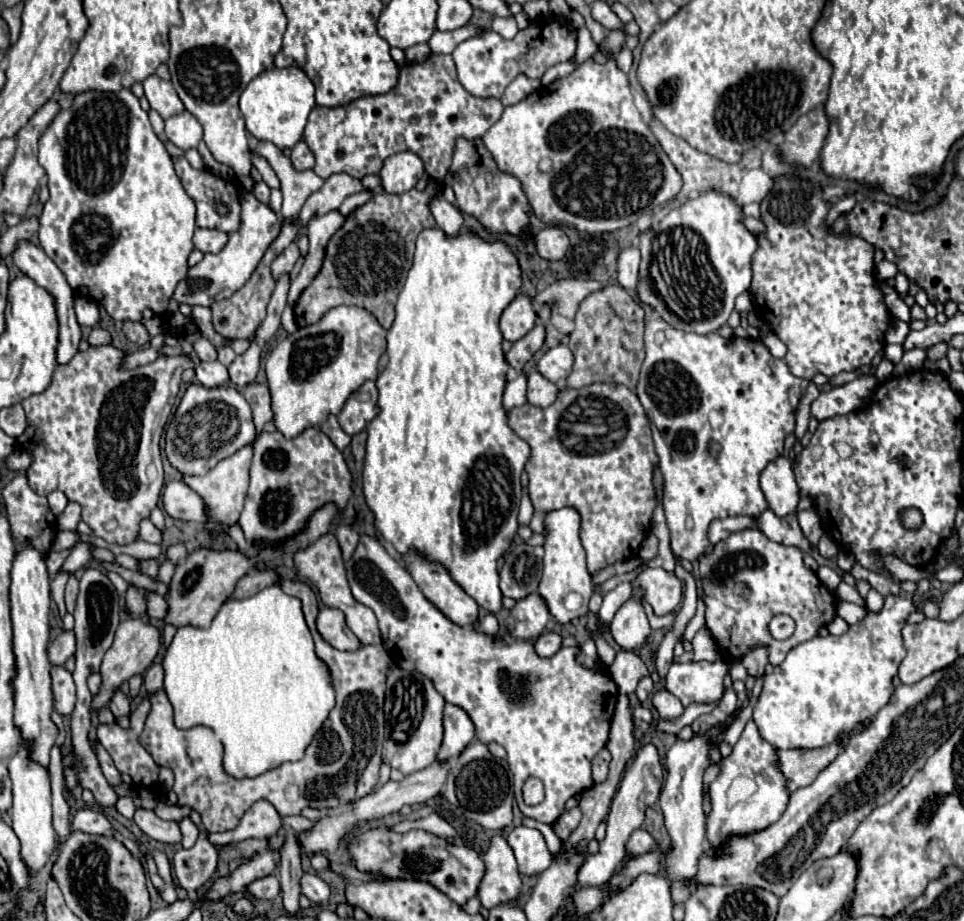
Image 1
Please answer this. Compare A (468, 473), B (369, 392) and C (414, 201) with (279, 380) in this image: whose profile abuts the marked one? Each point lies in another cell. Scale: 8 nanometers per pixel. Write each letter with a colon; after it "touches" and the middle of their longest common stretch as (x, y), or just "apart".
A: touches (386, 341)
B: touches (352, 393)
C: touches (348, 305)

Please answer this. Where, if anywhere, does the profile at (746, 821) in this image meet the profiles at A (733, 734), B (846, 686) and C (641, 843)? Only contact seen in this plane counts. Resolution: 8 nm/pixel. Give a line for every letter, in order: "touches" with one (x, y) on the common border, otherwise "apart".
A: touches (738, 739)
B: touches (760, 734)
C: apart

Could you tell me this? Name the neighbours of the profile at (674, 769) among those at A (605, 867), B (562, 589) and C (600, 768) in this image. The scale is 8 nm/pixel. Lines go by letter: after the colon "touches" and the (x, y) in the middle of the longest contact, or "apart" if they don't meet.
A: touches (663, 782)
B: apart
C: apart

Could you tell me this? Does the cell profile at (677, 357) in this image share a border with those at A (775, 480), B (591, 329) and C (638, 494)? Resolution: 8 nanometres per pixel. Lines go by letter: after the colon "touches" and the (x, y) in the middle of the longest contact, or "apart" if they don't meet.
A: touches (759, 481)
B: touches (643, 353)
C: touches (643, 408)

